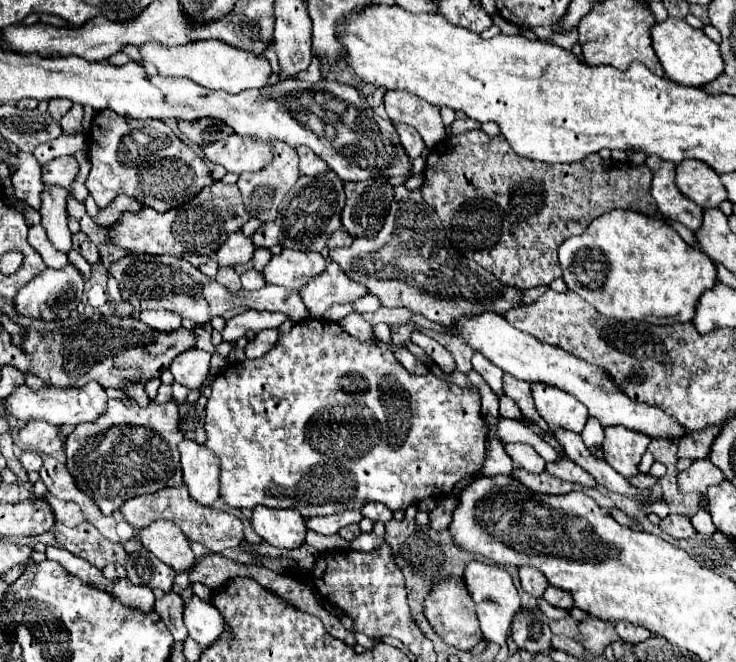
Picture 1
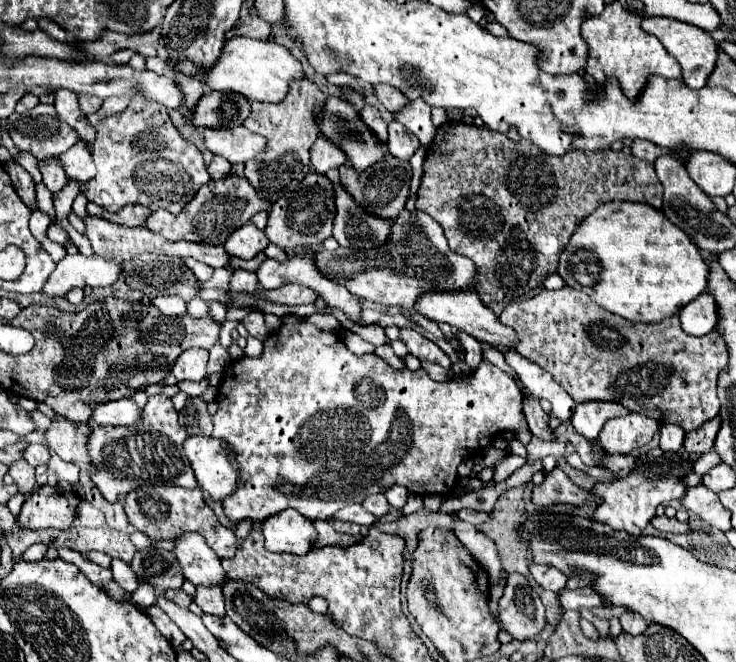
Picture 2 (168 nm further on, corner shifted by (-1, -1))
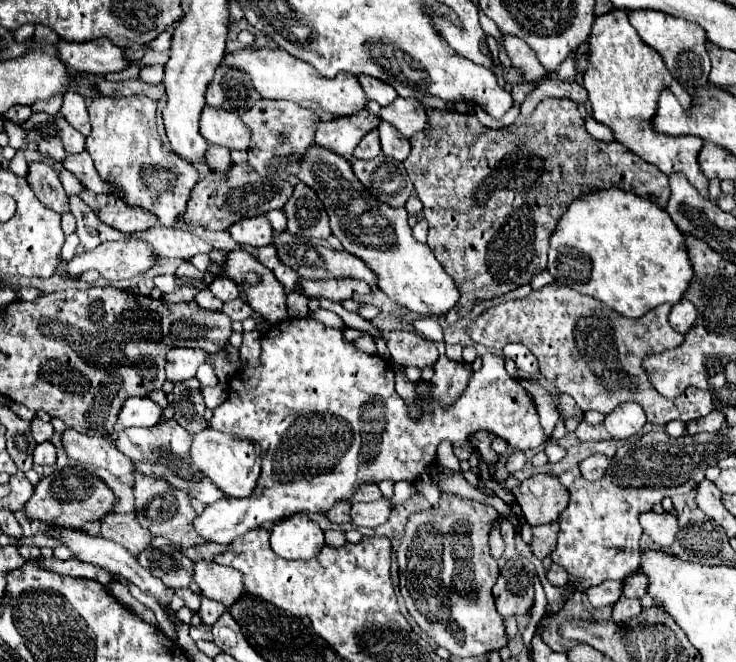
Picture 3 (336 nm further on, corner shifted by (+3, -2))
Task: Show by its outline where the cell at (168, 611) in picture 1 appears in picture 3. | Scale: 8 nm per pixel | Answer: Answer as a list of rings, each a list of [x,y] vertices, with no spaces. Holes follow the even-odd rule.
[[[182,588],[182,590],[176,590],[176,594],[184,600],[184,604],[192,610],[198,610],[200,606],[200,594],[198,592],[192,592],[190,588]]]

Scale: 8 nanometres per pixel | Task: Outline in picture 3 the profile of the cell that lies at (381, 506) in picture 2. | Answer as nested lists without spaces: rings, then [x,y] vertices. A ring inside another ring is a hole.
[[[374,484],[374,486],[360,486],[356,490],[356,494],[354,494],[354,502],[374,502],[378,498],[382,498],[382,492],[380,492],[378,484]]]

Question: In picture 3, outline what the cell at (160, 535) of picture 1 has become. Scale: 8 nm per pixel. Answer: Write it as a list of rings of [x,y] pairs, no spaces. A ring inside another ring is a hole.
[[[198,560],[194,564],[194,582],[200,586],[202,596],[220,602],[226,608],[238,602],[238,598],[242,598],[246,592],[242,586],[242,574],[238,574],[238,570],[206,560]]]

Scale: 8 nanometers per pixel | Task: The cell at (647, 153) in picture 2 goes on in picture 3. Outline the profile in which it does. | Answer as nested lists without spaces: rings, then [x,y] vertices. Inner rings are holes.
[[[612,10],[604,16],[598,16],[594,26],[592,26],[592,34],[590,34],[590,64],[588,64],[588,70],[584,74],[584,88],[588,90],[588,98],[590,98],[590,104],[592,104],[592,112],[594,112],[594,118],[608,126],[614,134],[614,138],[618,142],[622,142],[632,154],[638,154],[640,158],[644,158],[646,162],[658,166],[666,176],[670,174],[684,174],[688,178],[688,182],[692,182],[692,186],[708,198],[708,178],[702,176],[700,172],[700,166],[698,166],[698,150],[702,150],[702,140],[700,138],[694,138],[694,136],[664,136],[664,134],[658,134],[658,130],[654,130],[654,124],[652,124],[652,116],[656,114],[656,108],[658,108],[658,98],[660,98],[660,92],[664,88],[668,88],[682,106],[692,106],[692,98],[688,92],[684,92],[684,88],[678,84],[678,80],[674,80],[670,76],[670,72],[666,70],[664,62],[662,62],[662,56],[646,46],[642,42],[642,38],[638,36],[638,32],[630,26],[628,22],[628,12],[626,10]]]

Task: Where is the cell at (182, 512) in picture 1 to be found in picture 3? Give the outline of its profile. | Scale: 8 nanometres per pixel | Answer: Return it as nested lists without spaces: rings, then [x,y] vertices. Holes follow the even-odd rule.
[[[136,472],[136,484],[134,484],[134,496],[136,496],[136,512],[138,512],[138,522],[150,530],[156,536],[164,536],[170,542],[180,544],[182,548],[190,548],[196,544],[206,542],[204,538],[198,538],[192,520],[196,516],[192,504],[190,504],[190,496],[178,488],[172,488],[168,482],[158,480],[158,478],[150,478],[142,472]]]

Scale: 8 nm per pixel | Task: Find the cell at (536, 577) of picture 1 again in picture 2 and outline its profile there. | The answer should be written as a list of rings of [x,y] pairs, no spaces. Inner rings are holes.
[[[530,563],[530,573],[534,577],[534,581],[546,589],[546,591],[554,591],[558,593],[562,587],[566,587],[566,575],[564,573],[558,573],[556,567],[548,567],[548,565],[536,565],[536,563]]]

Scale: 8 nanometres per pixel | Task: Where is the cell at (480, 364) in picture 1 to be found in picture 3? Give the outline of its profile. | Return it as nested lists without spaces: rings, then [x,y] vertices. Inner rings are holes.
[[[286,318],[286,322],[278,322],[278,326],[272,326],[270,330],[266,330],[264,338],[262,338],[262,356],[260,356],[260,366],[258,368],[250,368],[250,366],[242,366],[238,370],[238,374],[230,380],[230,392],[228,392],[228,400],[218,406],[214,410],[214,416],[212,416],[212,422],[210,426],[214,430],[220,430],[220,432],[228,432],[228,434],[236,434],[240,438],[248,438],[248,440],[256,440],[262,448],[262,476],[258,480],[258,486],[254,490],[254,494],[250,498],[228,498],[228,500],[218,500],[216,504],[212,506],[206,506],[204,512],[200,516],[194,518],[194,528],[196,532],[206,538],[208,542],[216,542],[216,544],[228,544],[232,540],[236,540],[238,536],[242,536],[244,532],[252,530],[252,528],[258,528],[262,526],[264,522],[270,522],[270,520],[278,520],[278,518],[284,518],[284,516],[292,516],[296,512],[326,512],[334,506],[334,502],[338,500],[350,500],[352,494],[362,486],[362,484],[378,484],[380,480],[384,478],[392,478],[394,482],[398,480],[416,480],[424,468],[432,466],[434,464],[434,456],[436,456],[436,448],[440,444],[440,440],[450,440],[450,442],[462,442],[466,438],[470,438],[474,432],[478,430],[490,430],[494,432],[496,436],[504,438],[514,450],[532,450],[532,448],[538,448],[542,446],[544,442],[548,442],[550,438],[544,434],[542,426],[540,426],[540,418],[538,418],[538,412],[528,396],[528,392],[506,372],[504,368],[504,358],[502,356],[496,356],[496,354],[484,354],[482,356],[482,370],[474,372],[470,382],[468,382],[468,388],[464,390],[464,394],[456,400],[456,404],[450,408],[450,410],[442,410],[438,404],[434,404],[434,400],[430,398],[428,394],[430,390],[430,384],[428,382],[420,382],[416,386],[416,394],[420,398],[426,398],[432,406],[434,406],[434,414],[424,414],[420,420],[412,420],[408,416],[408,410],[406,410],[406,404],[402,402],[402,398],[396,394],[394,390],[394,372],[392,372],[392,364],[380,356],[368,356],[366,352],[358,350],[354,346],[354,342],[346,340],[344,334],[342,334],[342,328],[332,328],[332,326],[324,326],[322,322],[316,322],[314,318]]]

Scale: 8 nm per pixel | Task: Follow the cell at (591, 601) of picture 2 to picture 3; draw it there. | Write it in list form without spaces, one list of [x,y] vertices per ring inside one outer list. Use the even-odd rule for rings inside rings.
[[[606,580],[606,582],[598,584],[598,586],[588,588],[588,600],[590,600],[590,604],[596,606],[596,608],[614,604],[614,602],[620,598],[620,594],[622,594],[622,586],[624,586],[622,582],[614,582],[614,580],[608,582],[608,580]]]

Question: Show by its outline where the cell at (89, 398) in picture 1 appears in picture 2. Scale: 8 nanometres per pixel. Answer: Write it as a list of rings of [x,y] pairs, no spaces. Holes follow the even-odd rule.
[[[130,399],[108,401],[102,405],[94,405],[90,415],[90,425],[130,425],[142,415]]]

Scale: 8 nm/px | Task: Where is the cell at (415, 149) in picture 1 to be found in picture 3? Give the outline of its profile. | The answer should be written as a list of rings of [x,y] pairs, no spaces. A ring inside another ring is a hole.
[[[380,122],[380,146],[382,146],[382,154],[388,158],[394,158],[398,162],[404,162],[410,154],[410,142],[406,136],[402,136],[398,130],[394,130],[394,126],[390,126],[388,122]]]

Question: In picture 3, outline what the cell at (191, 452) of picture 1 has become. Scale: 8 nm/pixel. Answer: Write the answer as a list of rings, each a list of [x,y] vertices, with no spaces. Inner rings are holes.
[[[206,428],[194,434],[190,456],[198,470],[204,472],[226,496],[246,498],[254,492],[256,482],[260,478],[260,448],[254,442]]]

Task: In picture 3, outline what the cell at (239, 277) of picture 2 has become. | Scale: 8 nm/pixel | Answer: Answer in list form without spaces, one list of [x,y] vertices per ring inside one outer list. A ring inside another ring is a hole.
[[[216,278],[216,280],[212,280],[212,284],[210,284],[208,288],[210,288],[210,292],[212,292],[218,300],[222,300],[222,302],[228,302],[228,300],[238,298],[238,288],[236,288],[236,284],[234,284],[232,280],[228,280],[228,278]]]

